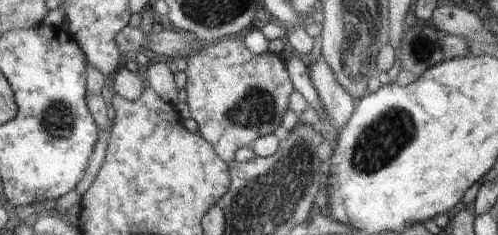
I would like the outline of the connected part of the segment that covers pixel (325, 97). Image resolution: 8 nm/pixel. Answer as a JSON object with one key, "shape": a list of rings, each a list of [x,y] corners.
{"shape":[[[322,55],[318,57],[315,65],[309,64],[309,66],[312,86],[316,89],[317,97],[322,102],[324,111],[331,118],[332,125],[340,135],[342,127],[348,123],[350,115],[356,109],[356,102],[342,89],[342,85],[334,77],[332,69],[326,65]]]}

